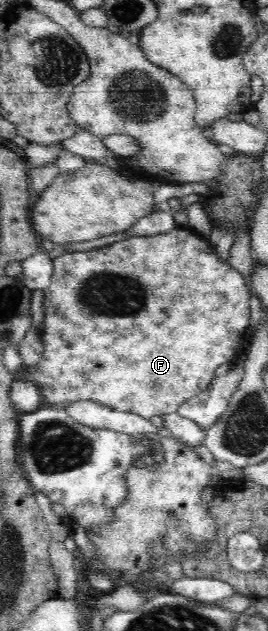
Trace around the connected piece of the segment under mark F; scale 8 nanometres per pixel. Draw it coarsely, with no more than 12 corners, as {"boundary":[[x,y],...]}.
{"boundary":[[190,228],[54,258],[48,406],[174,413],[247,346]]}

